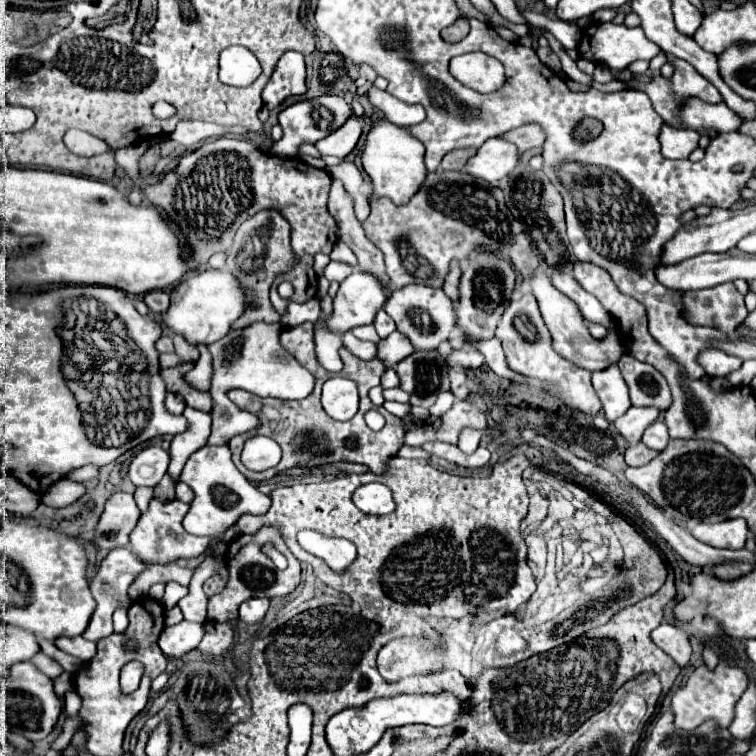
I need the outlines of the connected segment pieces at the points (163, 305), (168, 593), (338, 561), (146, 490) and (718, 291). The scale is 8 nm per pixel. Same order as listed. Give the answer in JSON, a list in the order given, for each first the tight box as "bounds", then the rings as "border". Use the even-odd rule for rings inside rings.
[{"bounds":[143,290,169,314],"border":[[[151,290],[145,294],[143,300],[155,314],[165,314],[169,310],[169,294],[165,290]]]},{"bounds":[161,582,187,608],"border":[[[169,582],[167,584],[167,588],[165,588],[165,596],[163,596],[163,600],[161,600],[161,604],[165,606],[165,608],[173,608],[183,596],[187,596],[187,588],[185,586],[181,586],[181,584],[177,584],[177,582]]]},{"bounds":[299,530,357,574],"border":[[[301,530],[299,546],[333,566],[338,574],[343,573],[357,556],[357,549],[352,542],[344,538],[327,537],[315,530]]]},{"bounds":[134,487,153,514],"border":[[[137,487],[134,492],[134,499],[141,514],[147,511],[149,501],[153,498],[153,488],[149,487]]]},{"bounds":[685,282,747,334],"border":[[[733,282],[707,290],[685,292],[685,318],[693,324],[713,326],[733,334],[747,314],[743,296],[737,292]]]}]

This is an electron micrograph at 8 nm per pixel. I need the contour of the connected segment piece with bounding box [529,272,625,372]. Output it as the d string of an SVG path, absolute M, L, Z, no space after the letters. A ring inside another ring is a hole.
M541 272L533 274L533 278L529 278L529 286L533 290L533 296L539 302L539 310L551 332L553 350L557 354L561 354L563 358L571 360L573 364L577 364L579 368L585 368L589 372L599 372L599 370L605 370L611 364L619 362L619 358L625 354L625 346L621 346L621 338L617 334L607 334L607 338L595 340L589 334L581 314L577 314L577 306L573 306L573 302L569 302L569 298L565 298L559 290L553 290L551 280L547 276L543 276Z

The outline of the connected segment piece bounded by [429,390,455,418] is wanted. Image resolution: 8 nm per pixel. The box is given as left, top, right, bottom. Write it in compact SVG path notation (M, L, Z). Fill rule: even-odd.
M447 390L447 392L441 392L439 394L439 398L437 398L437 402L429 408L429 412L431 412L431 416L443 416L451 406L453 406L453 392L451 390Z

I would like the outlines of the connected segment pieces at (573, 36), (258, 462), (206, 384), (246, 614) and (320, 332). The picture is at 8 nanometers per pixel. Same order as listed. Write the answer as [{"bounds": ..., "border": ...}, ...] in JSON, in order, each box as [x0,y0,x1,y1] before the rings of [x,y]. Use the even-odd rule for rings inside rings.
[{"bounds":[523,12,581,48],"border":[[[523,12],[525,18],[529,22],[533,22],[535,26],[551,32],[565,48],[575,48],[577,42],[581,40],[581,30],[577,24],[569,24],[569,22],[561,22],[561,20],[553,20],[553,18],[547,18],[545,14],[539,14],[539,12]]]},{"bounds":[241,436,281,472],"border":[[[253,436],[243,446],[241,462],[253,472],[269,470],[277,466],[279,460],[281,460],[281,448],[277,446],[275,440],[267,436]]]},{"bounds":[185,344,213,392],"border":[[[199,344],[199,360],[195,362],[195,368],[185,374],[185,382],[199,390],[199,392],[209,392],[211,388],[211,374],[213,374],[213,362],[211,362],[211,352],[207,344]]]},{"bounds":[239,598,269,624],"border":[[[249,598],[239,608],[239,620],[255,624],[265,618],[267,608],[269,608],[269,598]]]},{"bounds":[315,316,343,372],"border":[[[321,316],[315,322],[315,354],[317,354],[317,360],[325,370],[341,372],[341,368],[343,368],[343,362],[339,358],[339,348],[343,346],[341,338],[337,334],[333,334],[331,330],[327,330],[323,324],[325,324],[325,320]]]}]

